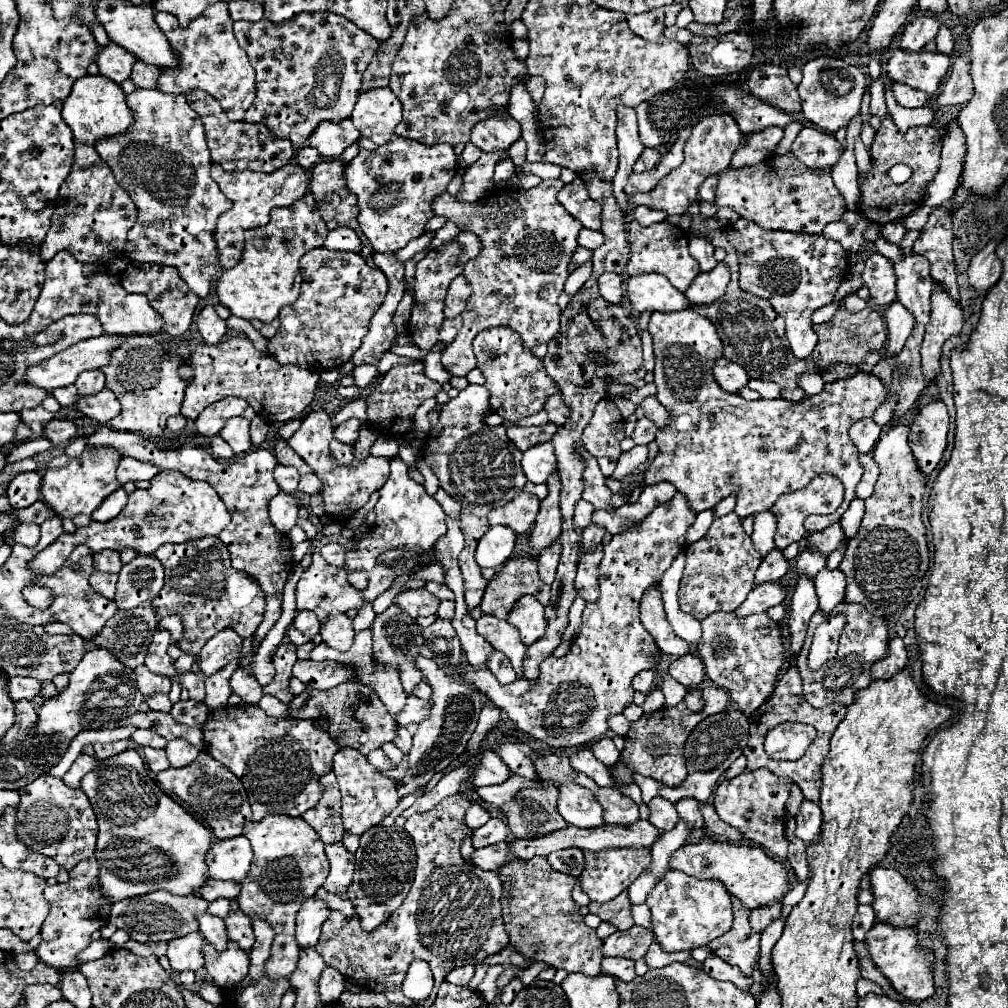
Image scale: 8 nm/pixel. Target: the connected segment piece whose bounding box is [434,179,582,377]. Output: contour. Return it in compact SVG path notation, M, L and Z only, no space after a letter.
M548 179L528 191L520 191L514 187L498 187L498 189L492 189L484 199L474 203L460 203L446 191L438 195L438 199L434 199L434 215L454 221L462 231L474 231L484 245L480 255L476 259L470 259L464 265L464 273L462 273L474 289L462 313L464 327L458 331L456 339L442 351L442 365L452 375L466 377L476 367L476 359L472 355L472 339L488 327L506 325L514 329L516 333L520 333L520 339L524 347L528 349L540 343L548 343L558 333L558 327L560 327L558 295L564 289L564 283L568 277L566 267L570 263L574 249L578 247L576 239L582 229L582 225L556 199L556 193L562 187L564 183L560 179Z

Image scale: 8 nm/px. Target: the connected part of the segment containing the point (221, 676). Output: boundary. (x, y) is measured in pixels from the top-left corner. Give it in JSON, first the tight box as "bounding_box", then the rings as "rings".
{"bounding_box":[206,661,238,709],"rings":[[[238,661],[230,663],[228,667],[224,667],[222,671],[206,677],[206,707],[210,709],[216,709],[216,707],[226,707],[228,703],[228,697],[232,695],[232,691],[228,691],[228,685],[230,685],[230,677],[232,673],[238,669]]]}

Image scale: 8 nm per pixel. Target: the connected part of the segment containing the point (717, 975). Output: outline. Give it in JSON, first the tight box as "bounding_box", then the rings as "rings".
{"bounding_box":[702,955,752,991],"rings":[[[708,955],[708,959],[702,963],[702,969],[712,977],[712,979],[718,979],[718,981],[730,981],[734,983],[740,991],[750,991],[752,987],[752,977],[744,977],[742,971],[734,965],[728,965],[724,963],[722,959],[718,959],[716,955]]]}

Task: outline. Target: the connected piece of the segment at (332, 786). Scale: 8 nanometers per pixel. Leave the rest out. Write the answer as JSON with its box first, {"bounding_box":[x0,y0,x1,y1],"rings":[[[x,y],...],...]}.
{"bounding_box":[302,773,344,843],"rings":[[[328,773],[322,777],[324,795],[318,805],[302,815],[302,819],[320,835],[324,843],[338,843],[344,835],[342,817],[340,817],[340,791],[336,775]]]}

